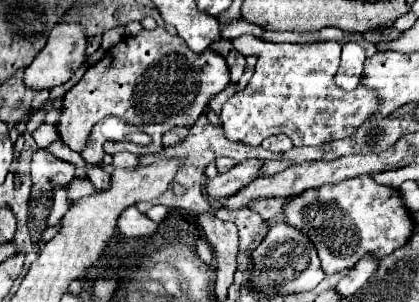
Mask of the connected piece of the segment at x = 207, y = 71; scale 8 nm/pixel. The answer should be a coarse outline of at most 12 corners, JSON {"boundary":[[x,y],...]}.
{"boundary":[[164,28],[126,36],[64,94],[62,142],[82,152],[104,116],[162,150],[230,84],[224,58]]}

